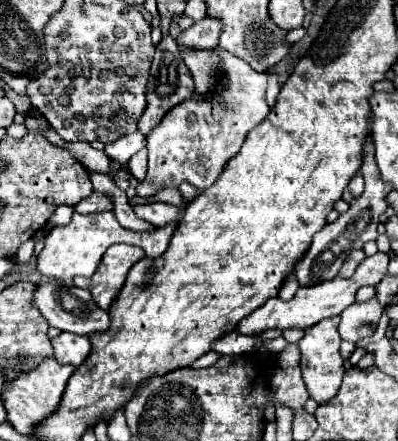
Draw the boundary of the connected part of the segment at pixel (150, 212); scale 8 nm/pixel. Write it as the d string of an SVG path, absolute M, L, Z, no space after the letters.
M151 202L145 206L135 206L135 214L141 220L147 220L149 224L163 228L167 224L177 224L181 220L181 208L165 202Z

